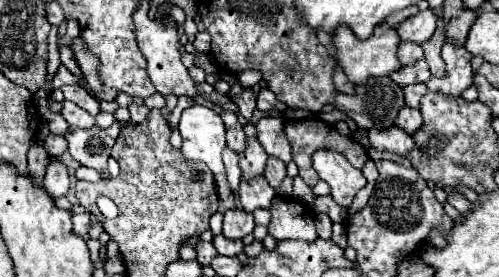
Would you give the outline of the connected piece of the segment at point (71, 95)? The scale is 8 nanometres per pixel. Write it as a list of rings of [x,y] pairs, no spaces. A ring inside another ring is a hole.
[[[64,85],[62,91],[64,91],[64,99],[66,99],[66,101],[76,103],[76,105],[80,105],[82,109],[88,109],[88,113],[90,113],[92,117],[96,117],[96,115],[102,111],[102,109],[100,109],[100,103],[96,101],[96,97],[92,97],[88,91],[80,89],[78,85]]]

